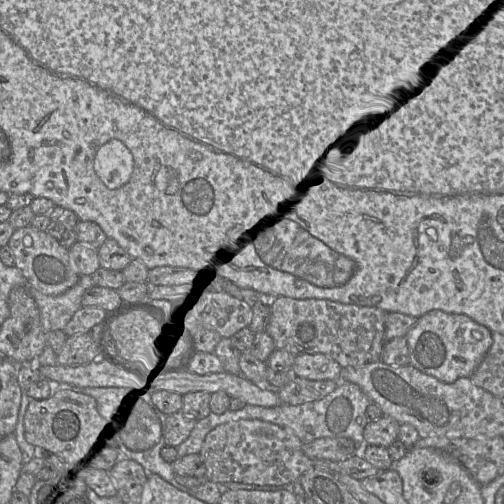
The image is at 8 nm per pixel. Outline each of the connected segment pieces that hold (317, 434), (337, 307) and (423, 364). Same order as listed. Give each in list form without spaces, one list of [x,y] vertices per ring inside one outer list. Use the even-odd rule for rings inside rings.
[[[339,381],[337,388],[321,400],[300,405],[280,404],[275,407],[262,407],[246,404],[237,411],[228,410],[223,414],[211,412],[207,417],[196,422],[190,436],[177,447],[178,458],[189,454],[199,454],[207,434],[218,425],[245,419],[259,419],[291,430],[304,443],[318,438],[349,438],[356,444],[356,454],[361,454],[365,445],[364,428],[368,423],[366,409],[372,401],[356,385]]]
[[[277,297],[270,299],[271,319],[266,329],[277,349],[293,355],[321,353],[338,362],[341,367],[361,367],[380,360],[385,340],[387,312],[369,306],[344,304],[326,299],[294,299]]]
[[[432,310],[422,315],[405,337],[409,349],[410,365],[447,384],[461,377],[470,377],[493,343],[492,331],[487,327],[475,322],[467,315],[446,313],[442,310]]]

